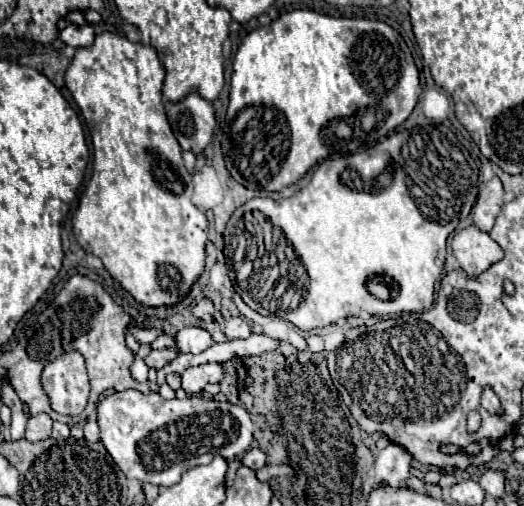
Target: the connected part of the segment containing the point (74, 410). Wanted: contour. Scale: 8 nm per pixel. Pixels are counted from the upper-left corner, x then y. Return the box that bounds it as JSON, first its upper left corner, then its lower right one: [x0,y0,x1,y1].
[42,350,90,416]

